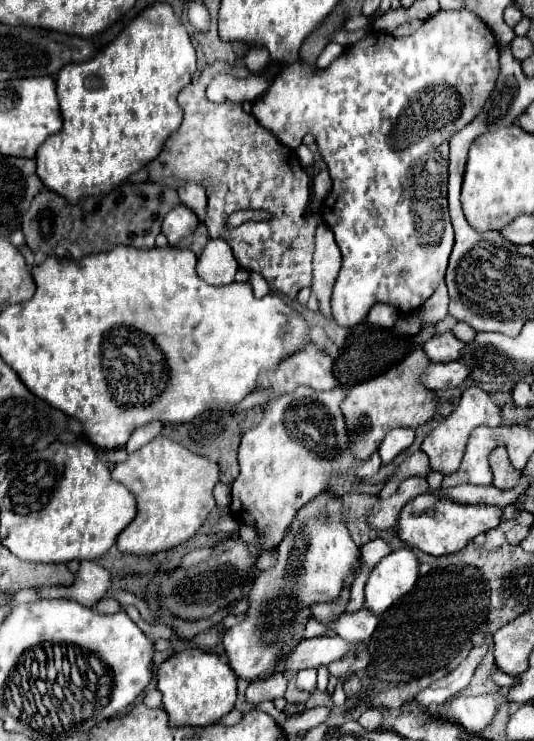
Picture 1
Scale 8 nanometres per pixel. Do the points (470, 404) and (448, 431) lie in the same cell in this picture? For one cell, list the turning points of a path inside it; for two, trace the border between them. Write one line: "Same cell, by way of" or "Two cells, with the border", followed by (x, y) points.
Same cell, by way of (456, 418)

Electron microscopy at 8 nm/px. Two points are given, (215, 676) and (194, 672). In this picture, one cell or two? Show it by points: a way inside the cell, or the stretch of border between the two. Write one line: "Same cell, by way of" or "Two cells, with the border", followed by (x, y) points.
Same cell, by way of (204, 676)

